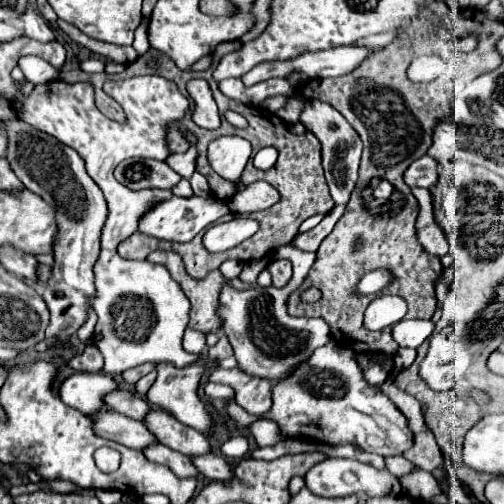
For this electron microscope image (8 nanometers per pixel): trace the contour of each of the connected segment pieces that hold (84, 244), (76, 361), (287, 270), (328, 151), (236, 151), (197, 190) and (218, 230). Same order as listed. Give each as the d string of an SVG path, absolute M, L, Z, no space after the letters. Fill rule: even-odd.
M21 118L1 122L7 130L7 162L23 186L49 202L57 210L59 232L55 238L55 266L51 278L45 284L43 300L51 312L51 324L47 328L47 346L57 340L71 338L87 318L89 296L93 286L93 264L99 258L99 238L107 220L107 202L99 186L89 178L83 158L69 146L61 144L53 136L27 126Z
M87 346L81 354L69 360L69 366L79 372L101 372L103 370L103 356L99 354L97 346Z
M273 260L267 264L267 270L271 272L271 280L273 280L275 288L285 286L291 278L291 272L293 272L291 262L287 262L287 260Z
M309 102L311 106L307 106L305 112L301 112L301 122L307 126L313 126L317 118L321 118L321 124L325 126L319 136L319 142L323 146L323 170L325 170L325 180L329 186L329 194L333 198L335 204L347 204L351 190L355 188L357 182L357 170L359 170L359 160L361 160L361 138L359 134L351 128L351 124L337 112L333 110L333 106L329 106L327 102ZM321 114L321 116L319 116ZM335 120L335 122L333 122ZM337 162L337 164L335 164Z
M221 136L209 144L209 164L225 180L237 186L237 192L245 188L241 172L251 156L251 144L239 136Z
M195 170L195 174L189 178L189 182L191 182L191 188L193 188L193 194L195 194L195 196L209 196L209 194L211 194L211 188L209 188L209 184L207 184L207 178L203 178L203 174L199 174L197 170Z
M234 218L210 227L203 236L203 245L209 252L224 252L251 238L257 228L259 224L251 218Z

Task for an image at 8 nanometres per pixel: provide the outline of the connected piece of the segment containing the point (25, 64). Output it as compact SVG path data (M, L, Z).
M21 56L17 66L21 68L25 80L29 80L31 84L45 84L59 76L59 70L51 68L45 60L41 60L37 56Z

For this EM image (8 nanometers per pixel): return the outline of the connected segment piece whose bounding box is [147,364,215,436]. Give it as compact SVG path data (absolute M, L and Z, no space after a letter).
M157 364L157 380L149 388L147 400L155 406L161 406L165 412L173 414L185 426L191 426L191 428L199 430L201 434L211 436L213 430L215 430L215 420L207 412L205 404L201 402L201 398L197 394L199 380L201 380L203 372L205 372L205 366L199 366L199 364L191 364L191 366L185 366L185 368L175 368L175 366L169 366L169 364Z

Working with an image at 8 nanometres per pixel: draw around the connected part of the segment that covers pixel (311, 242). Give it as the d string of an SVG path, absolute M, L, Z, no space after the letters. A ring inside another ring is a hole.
M295 236L295 240L291 242L295 248L303 250L303 252L315 252L317 246L323 242L325 236Z

